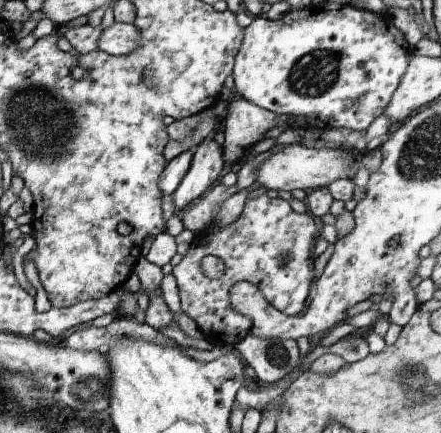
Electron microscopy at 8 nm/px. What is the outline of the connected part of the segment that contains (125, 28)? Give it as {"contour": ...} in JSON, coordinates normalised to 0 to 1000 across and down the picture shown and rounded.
{"contour":[[[259,51],[245,67],[229,67],[222,115],[256,129],[295,127],[317,109],[322,76],[304,55]]]}

